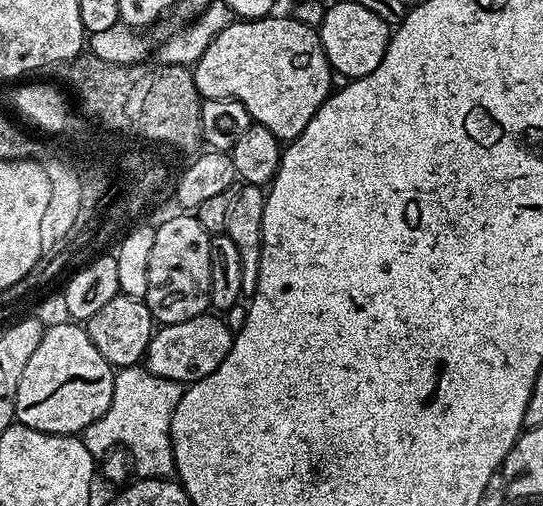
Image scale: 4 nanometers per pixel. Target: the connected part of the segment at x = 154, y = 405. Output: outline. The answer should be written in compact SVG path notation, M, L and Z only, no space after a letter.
M146 367L118 369L113 386L113 402L109 402L109 410L101 414L101 418L83 429L83 445L96 458L102 458L112 450L122 449L127 453L136 477L174 477L177 472L177 456L173 451L173 425L177 420L179 400L184 391L184 385L179 381L161 378L148 372Z

